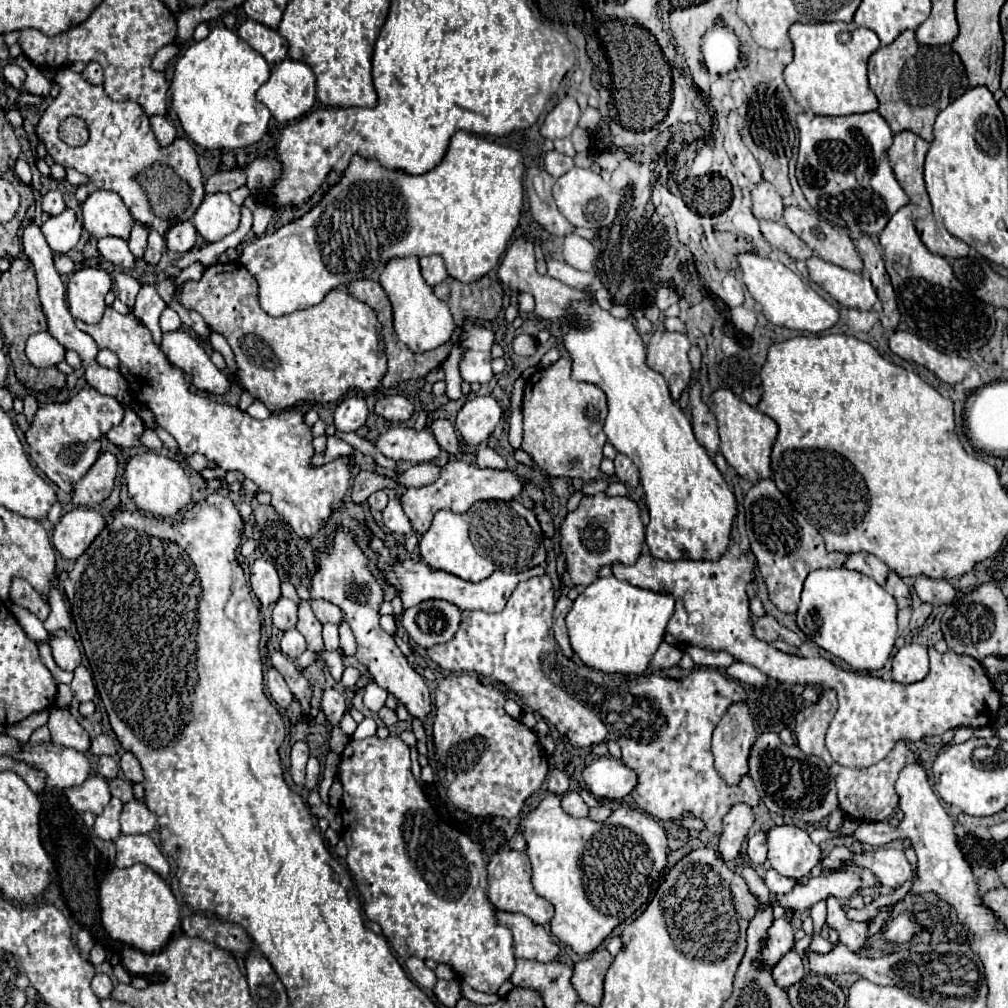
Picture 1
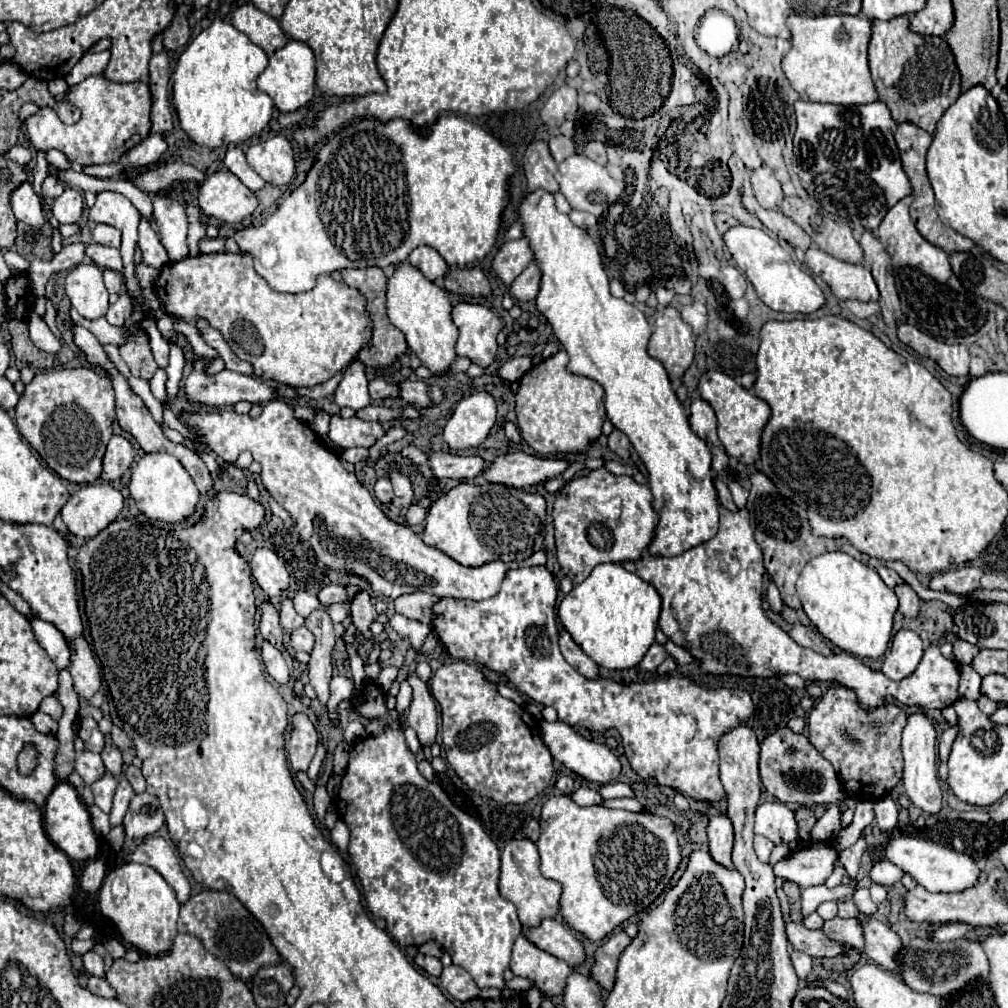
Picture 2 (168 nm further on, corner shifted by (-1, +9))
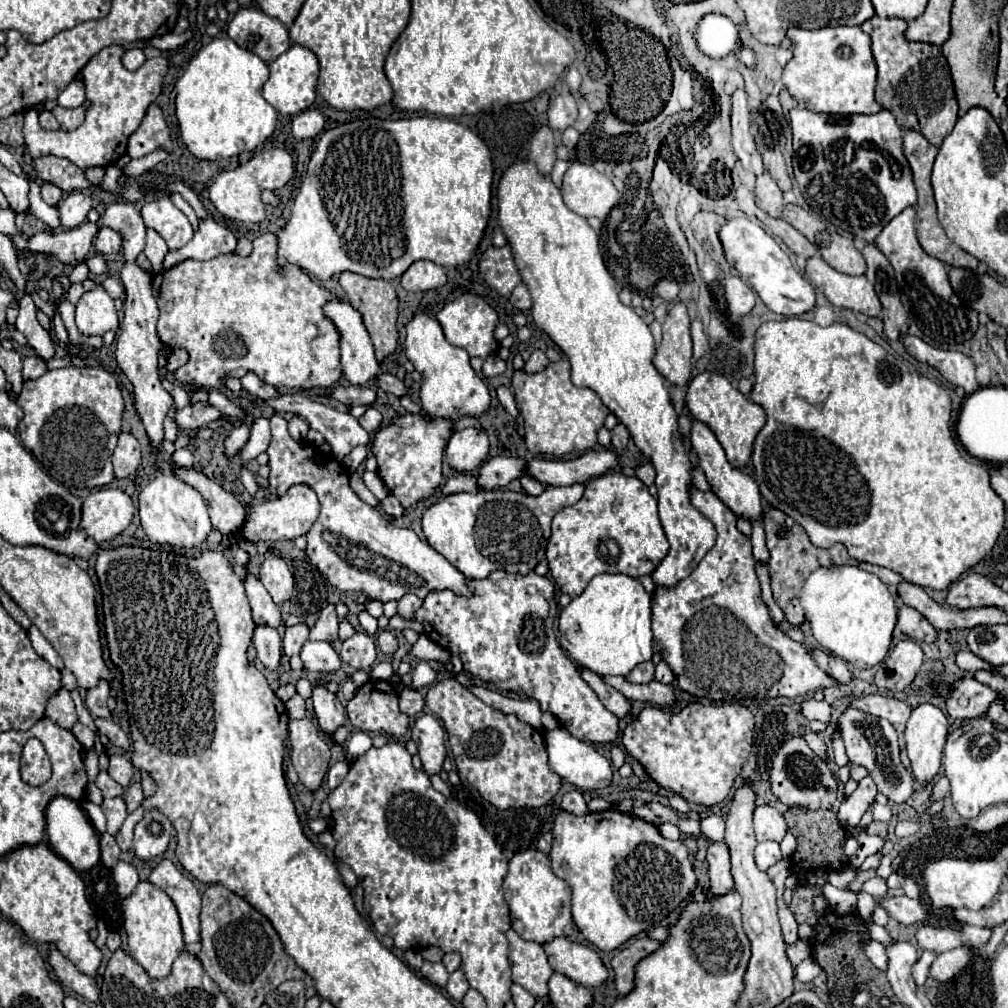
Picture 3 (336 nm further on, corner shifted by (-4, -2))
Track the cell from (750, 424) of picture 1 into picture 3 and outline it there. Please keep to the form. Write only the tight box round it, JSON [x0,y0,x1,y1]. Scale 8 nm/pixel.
[686,371,766,467]

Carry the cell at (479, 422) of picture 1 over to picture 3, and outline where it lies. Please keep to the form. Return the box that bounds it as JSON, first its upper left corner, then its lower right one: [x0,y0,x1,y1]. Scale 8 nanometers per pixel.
[444,427,488,471]

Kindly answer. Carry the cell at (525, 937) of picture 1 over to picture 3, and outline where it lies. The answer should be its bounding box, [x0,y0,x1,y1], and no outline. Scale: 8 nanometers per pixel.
[544,937,608,987]

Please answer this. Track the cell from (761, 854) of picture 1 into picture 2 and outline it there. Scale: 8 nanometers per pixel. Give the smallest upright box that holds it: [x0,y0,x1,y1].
[755,836,773,862]

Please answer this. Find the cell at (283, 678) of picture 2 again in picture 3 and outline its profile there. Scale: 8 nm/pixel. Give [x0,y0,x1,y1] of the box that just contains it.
[254,625,282,669]

